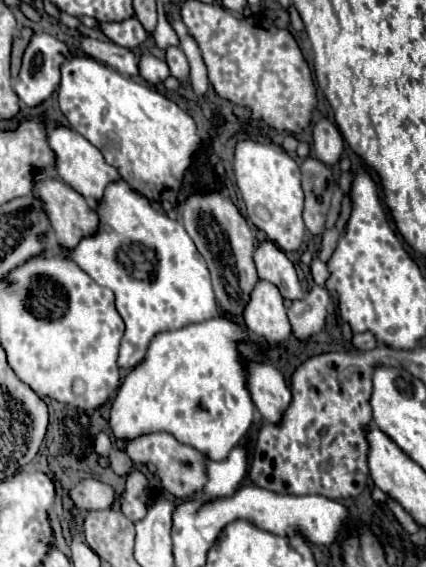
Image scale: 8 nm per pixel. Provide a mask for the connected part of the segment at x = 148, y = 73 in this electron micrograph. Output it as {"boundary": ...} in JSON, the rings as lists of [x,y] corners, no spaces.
{"boundary":[[[141,55],[137,67],[139,67],[139,75],[151,85],[159,85],[169,77],[167,63],[157,59],[155,55]]]}

